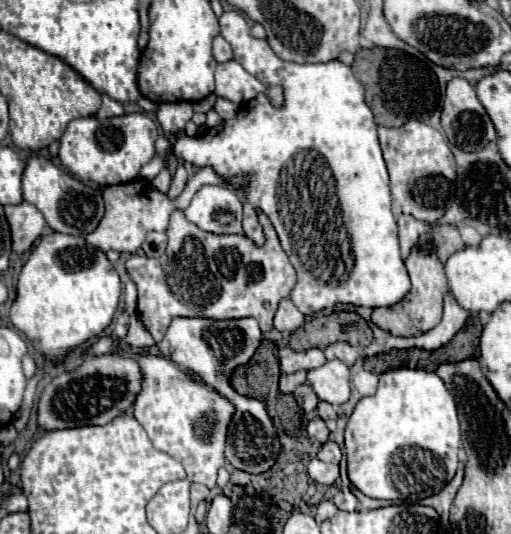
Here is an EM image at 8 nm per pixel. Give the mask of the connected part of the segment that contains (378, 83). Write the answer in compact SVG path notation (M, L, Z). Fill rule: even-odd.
M372 48L372 50L360 50L356 54L356 60L352 64L354 74L366 88L366 104L372 108L376 124L386 128L400 128L410 118L416 120L428 120L436 110L440 112L446 84L460 76L466 78L472 86L486 74L494 72L494 68L474 68L466 72L442 68L436 64L424 62L424 56L420 52L408 54L392 48Z

